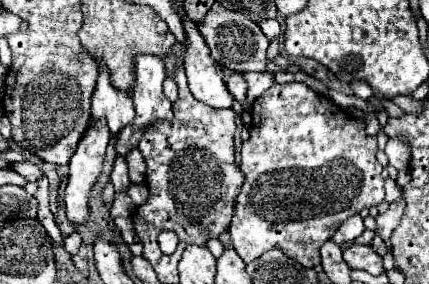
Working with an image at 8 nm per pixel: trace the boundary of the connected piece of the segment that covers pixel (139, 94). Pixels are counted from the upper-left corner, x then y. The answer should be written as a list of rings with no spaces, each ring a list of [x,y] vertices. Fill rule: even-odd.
[[[138,54],[134,58],[134,70],[136,70],[136,78],[134,78],[134,88],[132,88],[132,98],[134,98],[136,116],[134,116],[134,124],[126,126],[118,136],[116,152],[122,156],[126,156],[130,148],[138,146],[138,138],[142,138],[144,130],[150,124],[154,124],[156,120],[170,120],[170,114],[172,114],[172,102],[162,92],[162,82],[166,78],[166,68],[164,68],[162,58],[152,56],[152,54]]]

